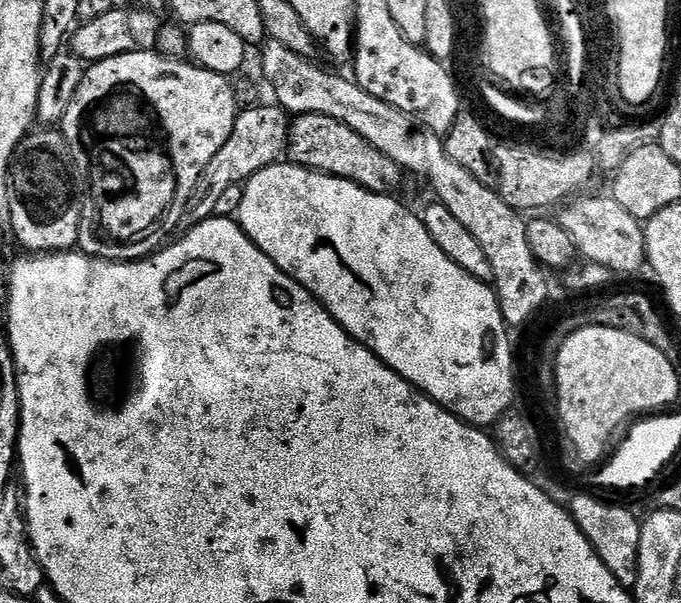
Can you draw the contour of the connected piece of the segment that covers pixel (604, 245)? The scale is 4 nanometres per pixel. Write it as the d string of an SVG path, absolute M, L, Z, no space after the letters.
M611 195L588 196L585 200L573 199L568 209L558 216L562 230L574 238L577 253L585 261L606 266L614 274L636 272L646 264L644 230L641 221L634 218Z

